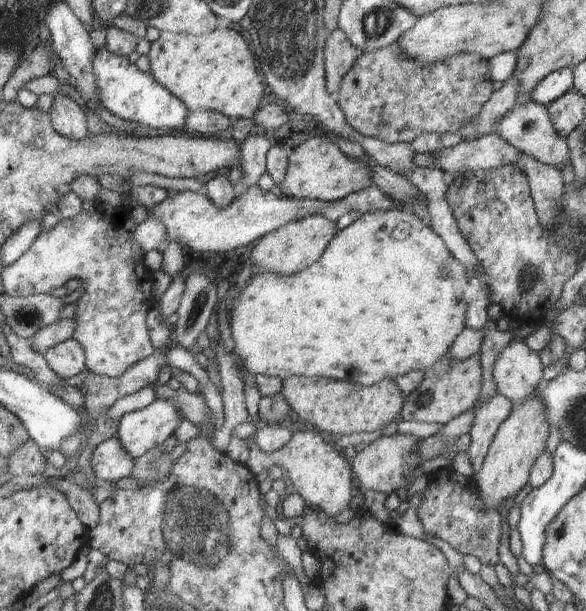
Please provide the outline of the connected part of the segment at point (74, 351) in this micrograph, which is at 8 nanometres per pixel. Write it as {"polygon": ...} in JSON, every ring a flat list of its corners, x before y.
{"polygon":[[73,338,60,342,57,346,49,348,43,354,49,368,61,378,77,376,86,368,86,352]]}

